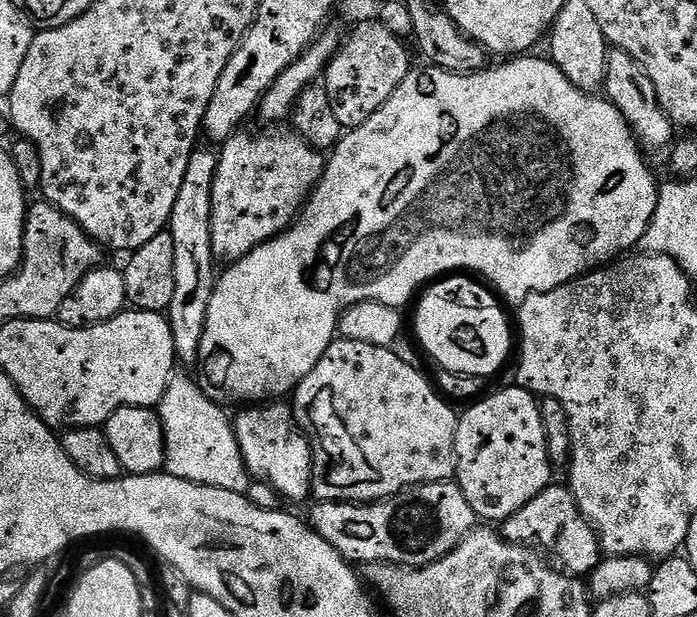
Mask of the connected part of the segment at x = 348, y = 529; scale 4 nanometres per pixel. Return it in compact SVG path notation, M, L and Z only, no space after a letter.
M445 482L442 484L415 484L413 488L406 488L404 491L396 496L390 497L388 500L373 500L370 504L349 504L343 500L321 500L313 503L313 505L312 520L310 519L310 526L312 529L322 538L326 538L326 542L330 542L330 546L334 546L334 550L341 552L344 555L345 560L355 562L360 566L366 564L402 564L406 568L424 568L427 564L438 562L446 554L453 552L453 550L473 532L478 524L476 512L470 506L470 502L466 502L466 494L462 494L459 484L455 482Z

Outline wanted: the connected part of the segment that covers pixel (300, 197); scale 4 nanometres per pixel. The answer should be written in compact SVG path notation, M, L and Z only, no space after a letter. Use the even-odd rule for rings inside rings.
M288 126L265 128L265 132L237 132L218 152L210 230L212 254L224 266L246 258L250 250L289 228L324 173L325 153L311 148L295 130Z

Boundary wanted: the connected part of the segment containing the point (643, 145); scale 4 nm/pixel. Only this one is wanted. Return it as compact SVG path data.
M615 50L609 51L603 91L606 93L607 99L611 100L612 105L620 111L622 118L626 118L626 122L632 127L632 134L636 137L641 152L652 157L658 155L659 152L666 151L665 153L667 153L673 147L674 126L670 122L670 118L666 118L662 106L658 102L654 82L650 82L650 74L646 74L646 70L642 70L642 66L638 62L634 62L634 58L630 58L630 54Z

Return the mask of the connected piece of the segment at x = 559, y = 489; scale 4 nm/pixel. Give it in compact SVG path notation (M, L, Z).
M559 482L549 484L534 499L526 502L522 510L518 510L511 518L503 521L502 535L511 544L535 546L549 557L557 556L564 563L562 568L565 573L584 578L600 565L602 559L600 540L588 519L582 514L571 488L560 484Z

